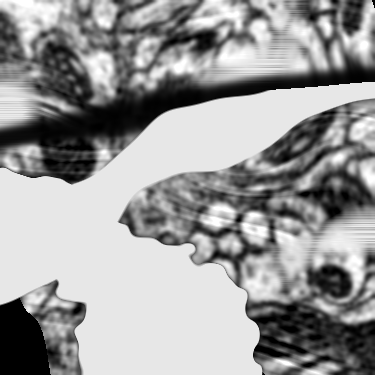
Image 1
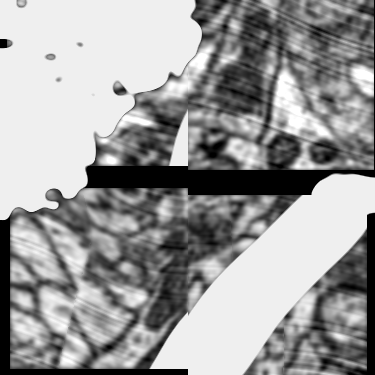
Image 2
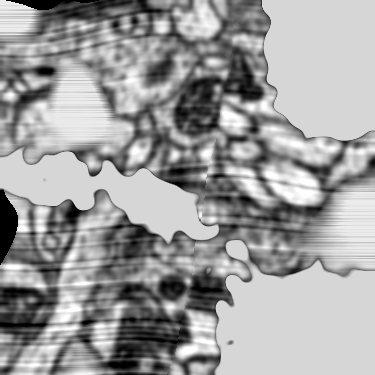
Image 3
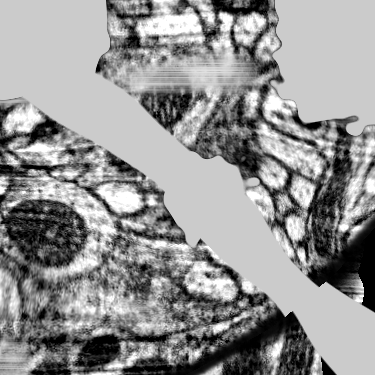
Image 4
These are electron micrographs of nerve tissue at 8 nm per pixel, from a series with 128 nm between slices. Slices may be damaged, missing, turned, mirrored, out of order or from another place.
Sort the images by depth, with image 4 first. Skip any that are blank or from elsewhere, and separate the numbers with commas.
4, 1, 3, 2

